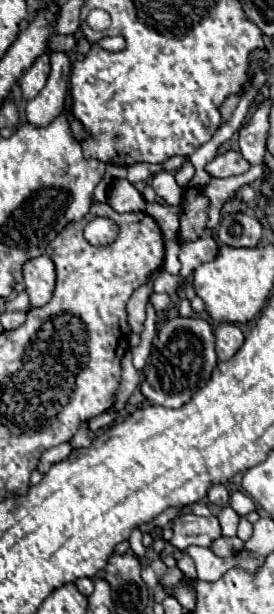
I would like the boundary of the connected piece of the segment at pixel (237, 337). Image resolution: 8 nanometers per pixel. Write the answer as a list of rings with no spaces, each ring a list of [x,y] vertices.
[[[220,324],[216,330],[216,352],[220,360],[230,360],[244,344],[244,334],[236,324]]]

